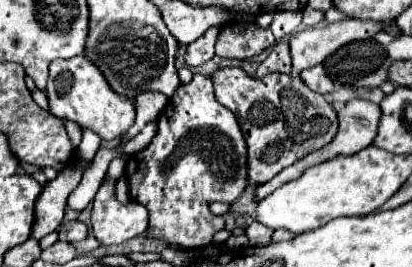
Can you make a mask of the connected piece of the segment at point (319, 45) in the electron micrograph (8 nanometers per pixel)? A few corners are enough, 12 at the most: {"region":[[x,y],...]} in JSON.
{"region":[[381,21],[317,25],[289,39],[293,73],[369,39]]}

